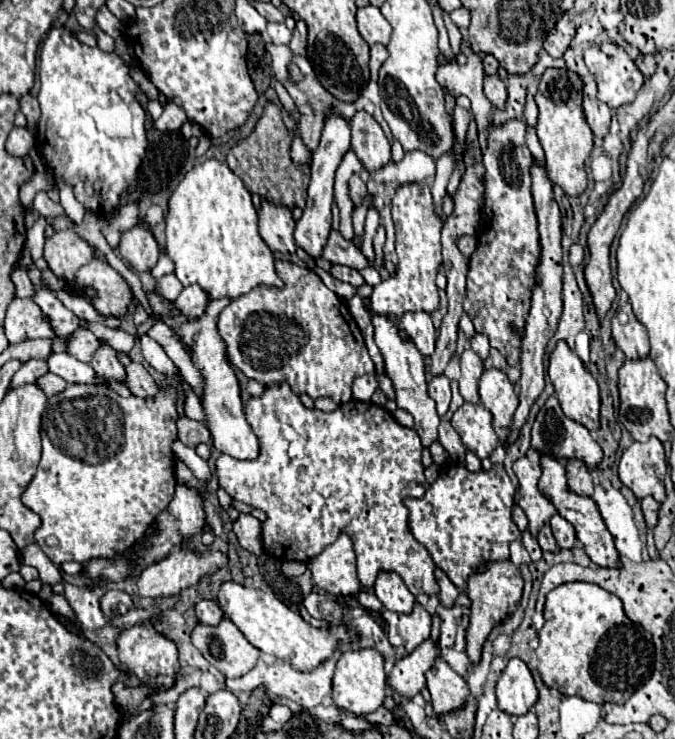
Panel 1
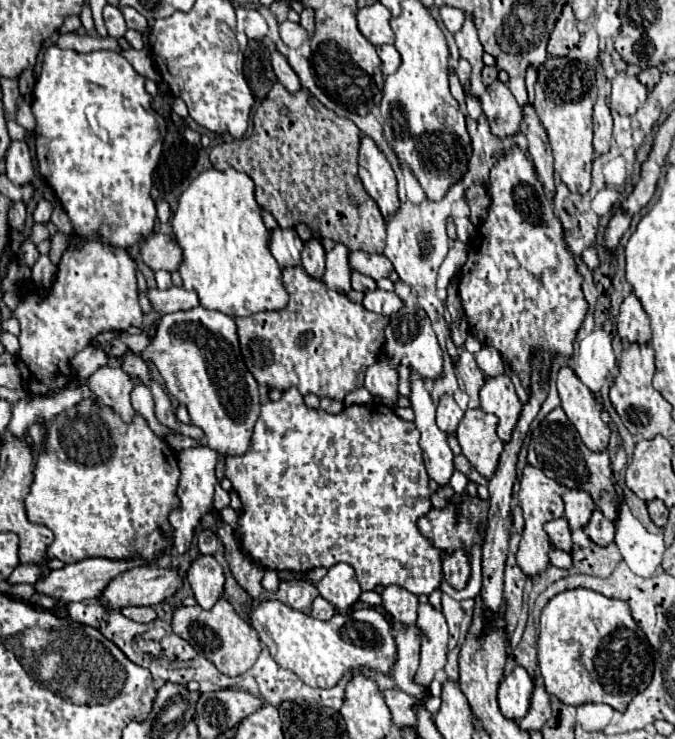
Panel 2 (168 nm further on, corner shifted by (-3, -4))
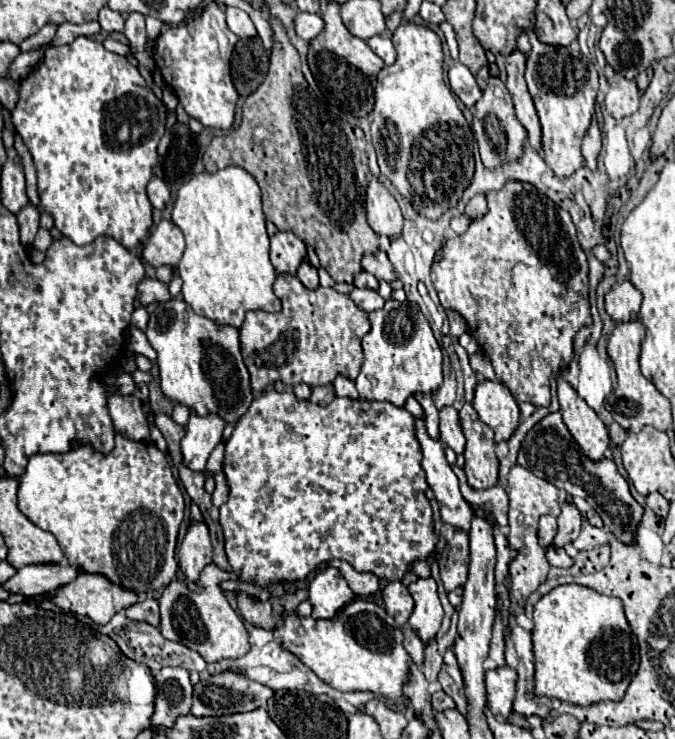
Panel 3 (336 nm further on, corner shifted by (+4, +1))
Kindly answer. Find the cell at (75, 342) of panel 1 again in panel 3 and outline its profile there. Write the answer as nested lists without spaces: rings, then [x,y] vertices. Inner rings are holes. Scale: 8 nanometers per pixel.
[[[175,298],[155,308],[155,312],[149,316],[149,326],[145,334],[149,338],[149,344],[157,352],[161,390],[167,398],[187,408],[193,408],[193,412],[197,412],[199,416],[207,416],[209,412],[213,412],[215,416],[221,416],[225,424],[235,424],[237,420],[241,420],[241,416],[245,416],[249,404],[253,402],[253,394],[251,394],[249,372],[247,366],[243,364],[241,350],[239,350],[237,328],[227,324],[217,324],[215,320],[197,316],[181,298]]]

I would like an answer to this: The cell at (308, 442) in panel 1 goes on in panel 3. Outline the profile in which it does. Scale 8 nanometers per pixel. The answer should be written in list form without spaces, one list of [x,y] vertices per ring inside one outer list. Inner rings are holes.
[[[267,390],[253,400],[249,412],[235,424],[231,438],[225,442],[223,472],[229,486],[229,500],[219,508],[219,522],[225,534],[225,554],[231,560],[229,564],[233,572],[245,582],[253,580],[259,588],[283,580],[303,580],[317,566],[333,558],[349,562],[357,572],[371,572],[385,580],[403,580],[403,576],[411,572],[411,566],[417,560],[427,560],[439,542],[439,534],[433,530],[431,506],[425,496],[427,480],[421,468],[421,448],[415,438],[415,418],[405,408],[397,408],[389,402],[335,398],[329,406],[317,406],[309,400],[297,400],[291,390]]]

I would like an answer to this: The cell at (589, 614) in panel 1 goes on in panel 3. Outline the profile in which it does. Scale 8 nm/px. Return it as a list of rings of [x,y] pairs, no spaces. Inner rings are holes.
[[[565,584],[545,594],[533,608],[533,654],[535,654],[535,694],[559,698],[571,704],[595,704],[601,700],[619,702],[629,688],[629,682],[639,670],[639,644],[629,628],[619,598],[599,594],[579,584]]]

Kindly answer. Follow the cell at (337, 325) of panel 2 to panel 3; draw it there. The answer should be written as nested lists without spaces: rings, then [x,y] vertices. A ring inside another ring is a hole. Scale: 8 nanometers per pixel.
[[[279,274],[273,286],[277,298],[281,300],[279,312],[247,312],[243,326],[239,328],[239,340],[241,340],[241,354],[245,360],[245,366],[251,374],[251,388],[253,392],[263,392],[269,384],[275,380],[281,380],[285,386],[295,384],[309,384],[311,388],[333,384],[333,380],[341,374],[349,380],[355,380],[363,362],[363,350],[361,340],[365,334],[369,334],[369,314],[357,304],[353,304],[349,294],[339,294],[335,288],[315,288],[309,290],[301,284],[297,274]]]

